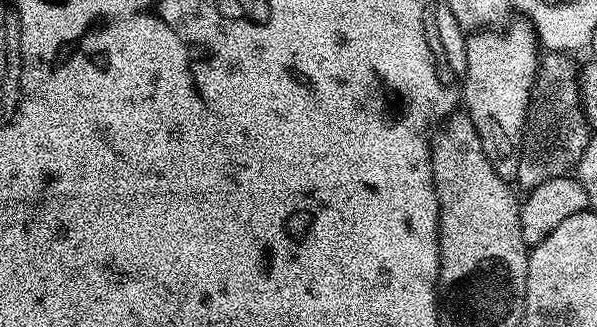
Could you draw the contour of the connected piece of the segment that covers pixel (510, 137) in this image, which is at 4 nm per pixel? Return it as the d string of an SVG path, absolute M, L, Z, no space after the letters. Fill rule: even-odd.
M519 21L509 30L497 32L489 28L473 33L464 43L466 72L462 79L462 106L478 132L478 140L482 140L494 172L509 180L515 179L518 172L525 118L538 63L536 31L527 21Z

